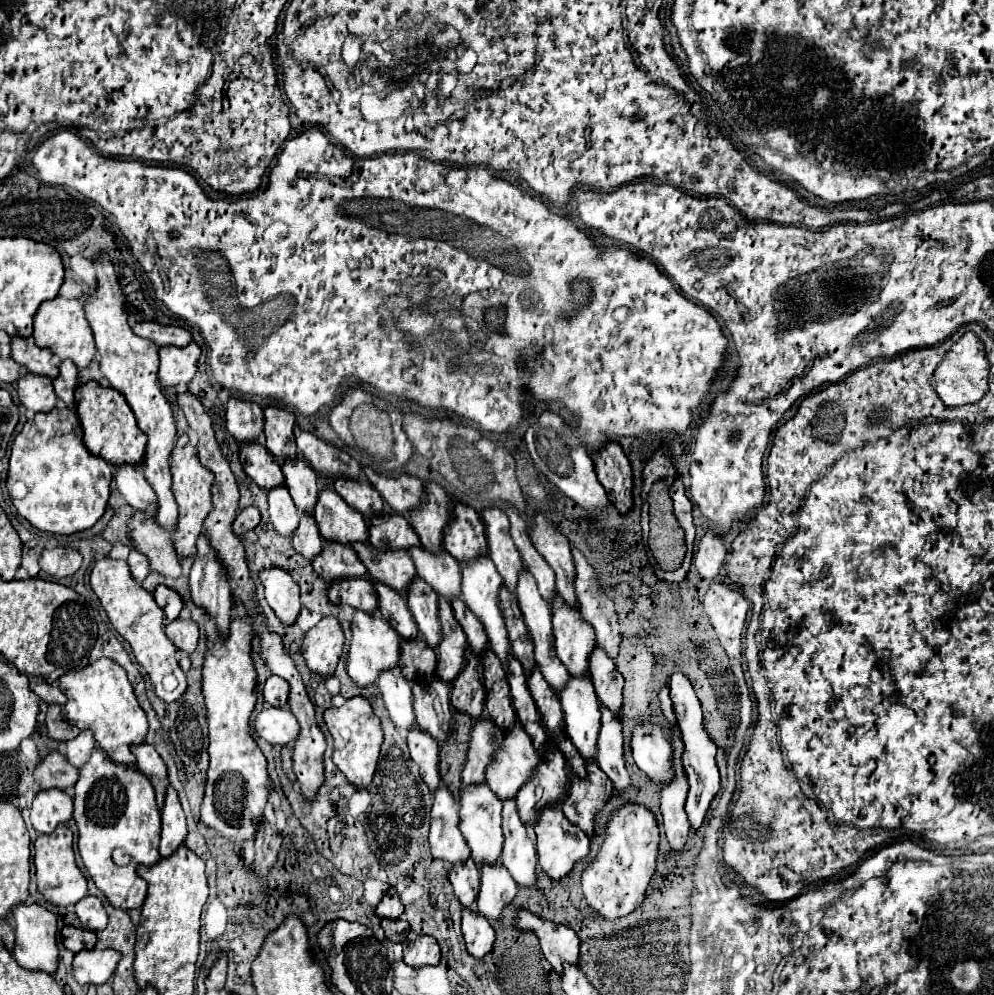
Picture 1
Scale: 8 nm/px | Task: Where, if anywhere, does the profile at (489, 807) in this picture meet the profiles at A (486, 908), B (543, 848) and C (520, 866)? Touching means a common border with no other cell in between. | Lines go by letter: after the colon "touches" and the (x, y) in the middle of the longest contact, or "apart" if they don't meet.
A: touches (489, 865)
B: apart
C: touches (502, 832)

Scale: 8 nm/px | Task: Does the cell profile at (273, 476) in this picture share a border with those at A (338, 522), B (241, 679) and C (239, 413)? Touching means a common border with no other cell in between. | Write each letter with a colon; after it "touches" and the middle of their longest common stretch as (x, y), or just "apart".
A: apart
B: apart
C: touches (251, 443)

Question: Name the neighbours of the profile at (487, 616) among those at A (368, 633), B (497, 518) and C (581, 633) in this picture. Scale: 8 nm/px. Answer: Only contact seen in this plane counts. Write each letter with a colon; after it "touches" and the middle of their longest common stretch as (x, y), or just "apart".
A: apart
B: touches (496, 569)
C: apart

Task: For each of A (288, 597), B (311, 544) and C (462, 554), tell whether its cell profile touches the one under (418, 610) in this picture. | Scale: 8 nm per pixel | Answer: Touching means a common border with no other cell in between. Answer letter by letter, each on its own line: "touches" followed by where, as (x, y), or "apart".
A: apart
B: apart
C: apart

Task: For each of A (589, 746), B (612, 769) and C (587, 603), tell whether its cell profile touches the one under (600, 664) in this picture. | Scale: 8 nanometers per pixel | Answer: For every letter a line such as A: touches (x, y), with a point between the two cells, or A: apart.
A: touches (595, 691)
B: touches (610, 710)
C: touches (606, 654)

